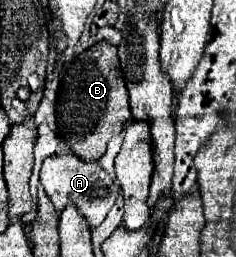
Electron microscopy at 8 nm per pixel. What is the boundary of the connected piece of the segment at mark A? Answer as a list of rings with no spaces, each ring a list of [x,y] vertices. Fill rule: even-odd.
[[[74,154],[48,156],[40,170],[40,182],[58,214],[66,208],[66,204],[76,204],[78,212],[84,216],[84,220],[88,220],[90,228],[96,228],[106,218],[118,196],[118,188],[114,186],[110,174],[106,174],[96,162],[84,162]]]

